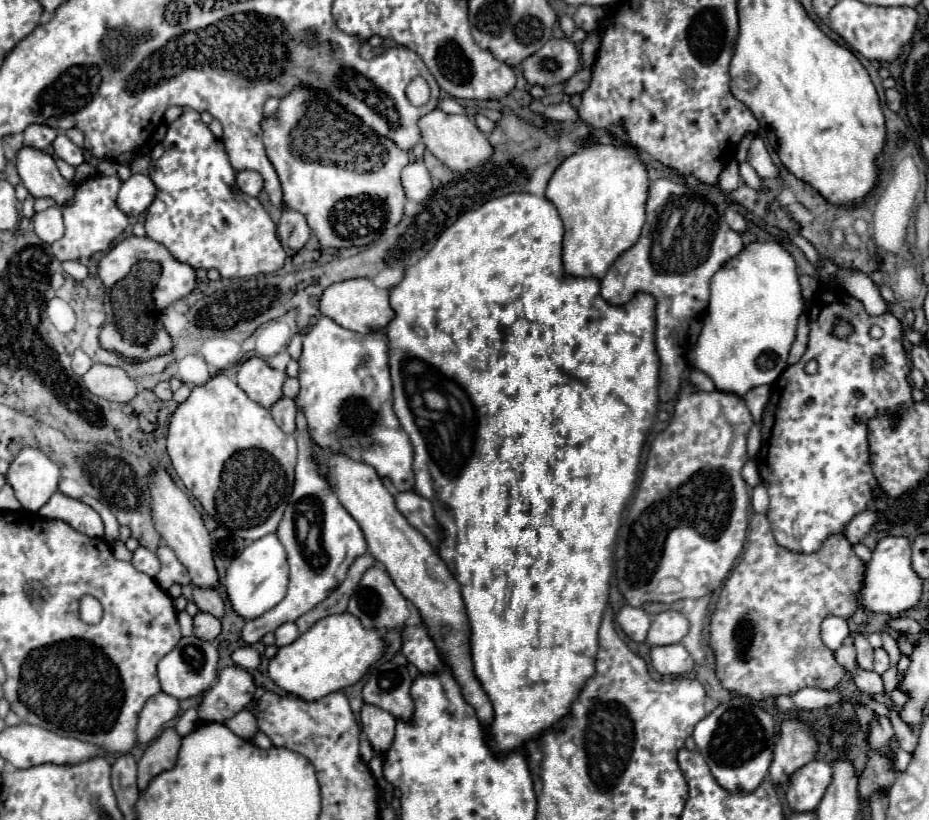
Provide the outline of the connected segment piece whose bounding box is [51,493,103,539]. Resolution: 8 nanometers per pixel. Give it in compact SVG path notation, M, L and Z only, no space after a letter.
M55 493L51 497L51 519L61 519L65 523L71 523L71 527L83 535L99 539L103 537L99 513L93 511L89 505L71 499L63 493Z

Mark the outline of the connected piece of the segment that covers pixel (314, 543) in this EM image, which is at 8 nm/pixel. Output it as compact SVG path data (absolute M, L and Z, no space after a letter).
M301 411L297 413L295 437L299 445L295 485L287 511L283 513L283 519L279 523L279 541L287 551L287 561L291 567L287 595L277 607L245 623L243 639L249 645L261 641L263 635L267 633L275 633L283 623L297 621L303 613L319 605L331 591L335 591L343 583L351 563L367 553L367 541L363 537L361 527L339 503L329 481L319 473L319 465L315 461L315 449L307 431L307 421L303 419Z

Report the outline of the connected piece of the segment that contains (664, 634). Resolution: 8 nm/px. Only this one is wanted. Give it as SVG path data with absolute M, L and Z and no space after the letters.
M663 611L651 623L651 629L647 633L647 645L659 647L679 643L687 635L687 631L689 621L679 611Z

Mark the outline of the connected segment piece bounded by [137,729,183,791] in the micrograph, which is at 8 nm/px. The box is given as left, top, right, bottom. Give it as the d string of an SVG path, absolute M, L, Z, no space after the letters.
M165 729L161 733L161 737L147 747L147 751L143 753L141 761L137 763L139 765L139 775L137 775L139 791L145 791L149 781L155 775L175 767L177 753L179 753L179 747L181 747L181 739L183 737L175 729Z

